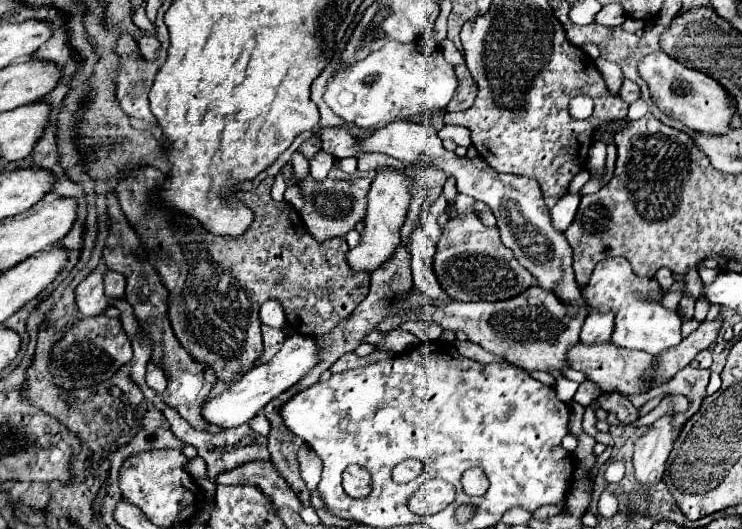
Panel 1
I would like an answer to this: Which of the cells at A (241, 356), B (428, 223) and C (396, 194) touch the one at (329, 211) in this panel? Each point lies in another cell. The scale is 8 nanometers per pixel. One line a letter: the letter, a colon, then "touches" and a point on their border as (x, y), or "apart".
A: touches (312, 235)
B: apart
C: touches (366, 201)

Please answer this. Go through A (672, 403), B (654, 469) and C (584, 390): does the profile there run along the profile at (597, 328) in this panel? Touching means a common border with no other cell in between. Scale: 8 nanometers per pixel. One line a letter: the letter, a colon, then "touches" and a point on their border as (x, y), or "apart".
A: apart
B: apart
C: apart

